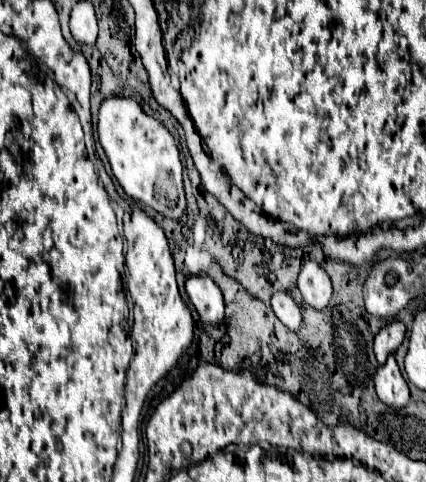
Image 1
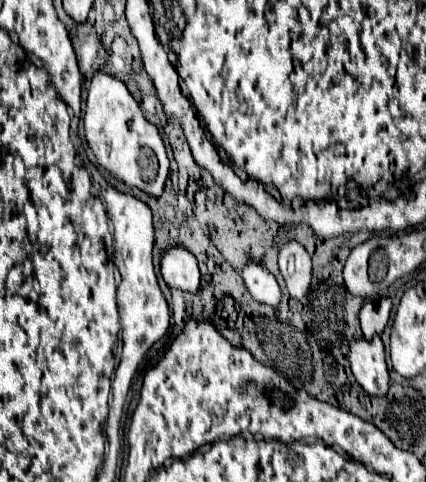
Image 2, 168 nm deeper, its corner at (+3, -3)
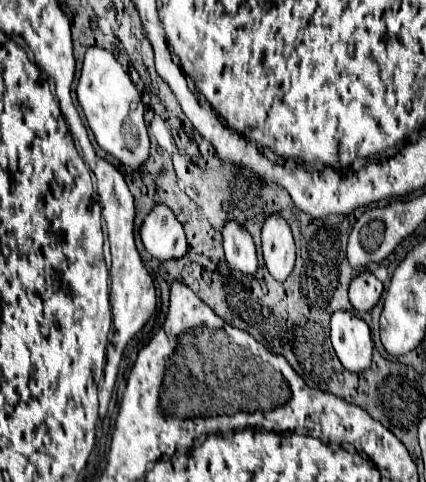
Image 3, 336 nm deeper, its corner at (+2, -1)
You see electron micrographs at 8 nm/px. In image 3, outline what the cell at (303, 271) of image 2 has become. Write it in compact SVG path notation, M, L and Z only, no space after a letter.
M270 215L262 227L262 255L270 275L278 281L286 281L296 265L296 243L290 225Z

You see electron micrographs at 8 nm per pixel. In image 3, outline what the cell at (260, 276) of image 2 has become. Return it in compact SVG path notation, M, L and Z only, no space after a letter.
M228 221L222 231L222 239L224 239L224 253L230 267L238 269L244 275L256 275L258 253L248 231L244 231L244 227L240 227L236 221Z

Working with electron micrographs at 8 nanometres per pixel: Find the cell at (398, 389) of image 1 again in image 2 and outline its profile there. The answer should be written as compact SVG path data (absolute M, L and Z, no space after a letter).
M373 337L371 341L353 339L349 343L347 353L351 371L357 379L357 383L369 393L369 395L385 395L389 389L389 371L385 363L385 351L381 337Z

